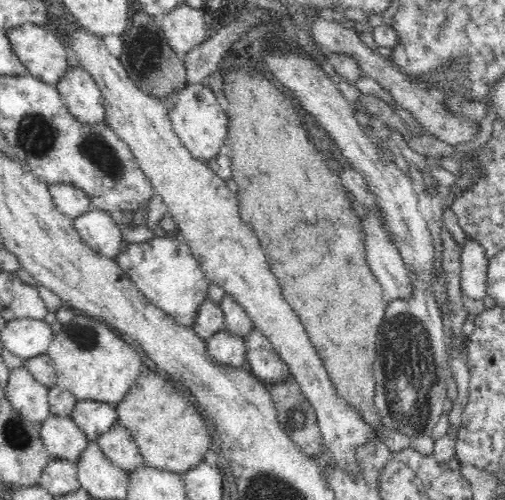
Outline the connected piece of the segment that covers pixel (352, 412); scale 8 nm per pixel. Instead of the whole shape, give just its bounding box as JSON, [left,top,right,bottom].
[68,24,376,471]

